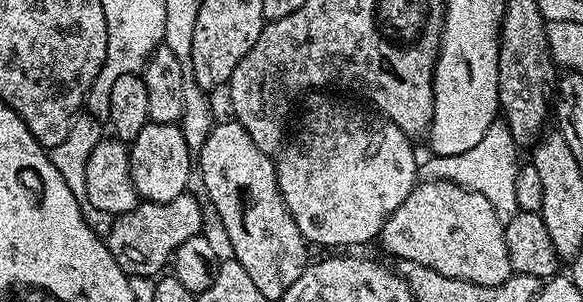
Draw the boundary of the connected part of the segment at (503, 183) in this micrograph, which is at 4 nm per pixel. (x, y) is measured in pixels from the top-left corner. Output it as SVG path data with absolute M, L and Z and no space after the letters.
M497 119L489 127L489 131L485 131L483 138L475 146L469 147L469 151L448 157L432 156L431 162L427 165L426 176L431 179L455 181L464 189L472 189L474 193L485 195L485 199L493 203L493 211L497 211L497 215L505 223L519 212L515 186L519 165L517 160L515 161L515 152L517 152L517 146L511 137L509 127L503 124L502 120Z

